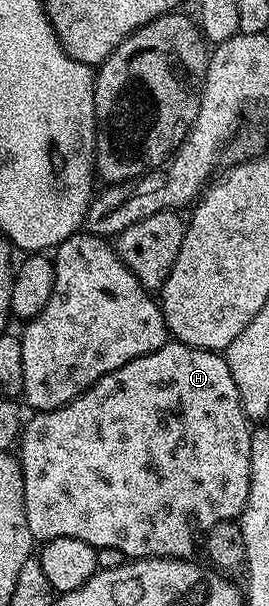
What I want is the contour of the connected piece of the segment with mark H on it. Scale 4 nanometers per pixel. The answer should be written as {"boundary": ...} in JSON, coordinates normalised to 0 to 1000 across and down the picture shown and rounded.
{"boundary":[[[658,561],[621,563],[580,581],[491,594],[439,611],[390,617],[349,637],[331,637],[294,657],[271,657],[204,677],[160,677],[100,695],[74,718],[74,761],[89,785],[89,845],[104,851],[104,871],[145,896],[167,898],[223,884],[268,884],[312,891],[353,904],[446,904],[472,922],[684,921],[703,922],[721,906],[740,906],[743,889],[803,865],[881,856],[922,825],[922,799],[937,785],[929,711],[933,691],[914,688],[892,667],[892,647],[877,647],[877,627],[848,607],[836,589],[788,578],[732,578]]]}

